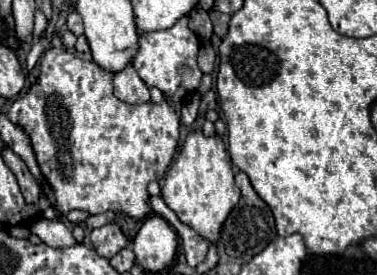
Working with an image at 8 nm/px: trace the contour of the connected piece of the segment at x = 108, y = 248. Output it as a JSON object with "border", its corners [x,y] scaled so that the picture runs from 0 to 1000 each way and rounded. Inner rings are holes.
{"border":[[[284,811],[284,818],[241,840],[241,884],[268,935],[294,942],[310,913],[337,898],[342,876],[337,876],[337,862],[326,855],[326,840],[316,833],[310,811]]]}

